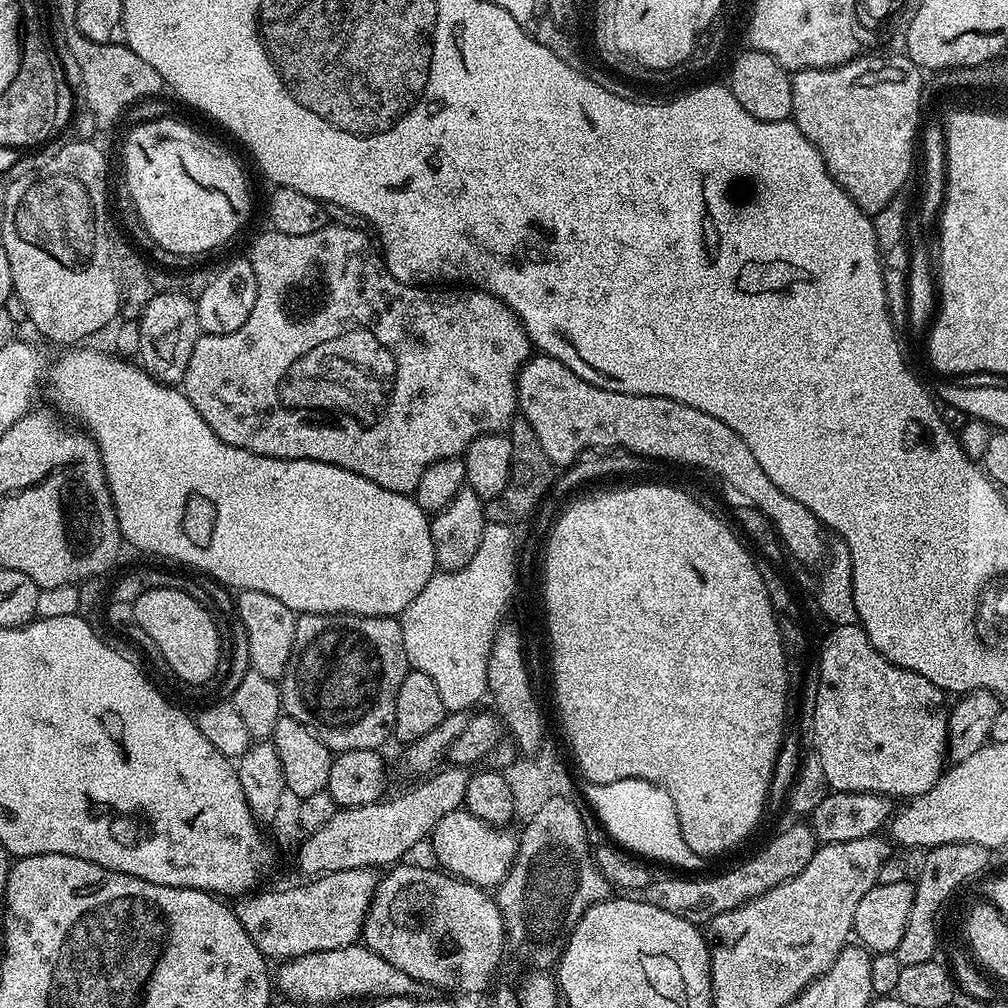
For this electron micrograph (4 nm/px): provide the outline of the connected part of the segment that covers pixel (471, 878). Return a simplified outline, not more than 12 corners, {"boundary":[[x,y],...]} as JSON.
{"boundary":[[466,810],[430,837],[435,863],[485,890],[506,878],[515,831]]}

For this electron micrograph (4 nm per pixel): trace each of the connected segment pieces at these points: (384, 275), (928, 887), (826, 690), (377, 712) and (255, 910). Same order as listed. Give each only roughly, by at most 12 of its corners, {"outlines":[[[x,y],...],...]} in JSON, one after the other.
{"outlines":[[[365,231],[253,242],[184,395],[230,446],[412,494],[518,412],[499,296]],[[980,844],[927,849],[894,959],[937,959],[937,905],[988,864]],[[859,623],[820,648],[812,745],[834,792],[921,796],[946,693]],[[305,612],[283,715],[383,749],[410,670],[394,616]],[[377,869],[235,901],[266,958],[361,939]]]}

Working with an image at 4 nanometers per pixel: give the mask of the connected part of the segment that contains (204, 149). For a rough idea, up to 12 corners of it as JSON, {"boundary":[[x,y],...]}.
{"boundary":[[180,120],[124,140],[156,248],[196,258],[252,212],[240,164]]}

